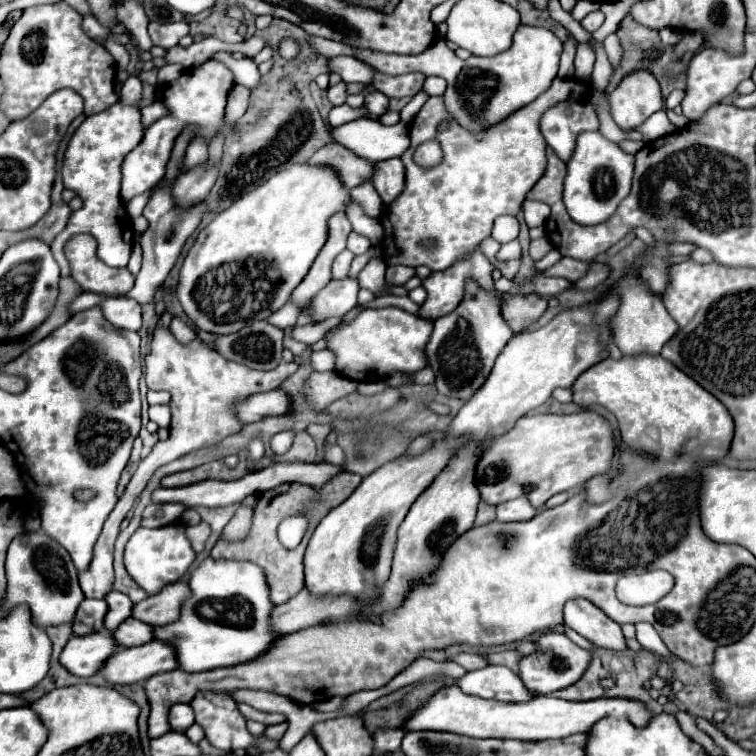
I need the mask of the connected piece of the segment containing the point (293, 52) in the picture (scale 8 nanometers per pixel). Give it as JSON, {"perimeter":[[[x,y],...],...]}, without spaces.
{"perimeter":[[[290,38],[281,40],[278,50],[279,54],[285,59],[292,59],[298,55],[298,45]]]}

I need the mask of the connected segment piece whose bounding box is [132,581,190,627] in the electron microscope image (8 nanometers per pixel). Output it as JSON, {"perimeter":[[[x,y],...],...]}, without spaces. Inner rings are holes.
{"perimeter":[[[180,581],[170,583],[160,593],[146,597],[140,603],[134,603],[132,617],[152,627],[168,625],[178,619],[180,605],[188,599],[188,595],[190,595],[190,589],[186,583],[180,583]]]}

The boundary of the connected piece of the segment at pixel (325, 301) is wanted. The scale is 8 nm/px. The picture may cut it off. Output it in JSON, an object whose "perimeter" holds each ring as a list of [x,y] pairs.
{"perimeter":[[[346,277],[340,281],[332,279],[306,307],[312,315],[312,323],[322,323],[330,317],[344,317],[358,303],[358,291],[360,285],[356,277]]]}

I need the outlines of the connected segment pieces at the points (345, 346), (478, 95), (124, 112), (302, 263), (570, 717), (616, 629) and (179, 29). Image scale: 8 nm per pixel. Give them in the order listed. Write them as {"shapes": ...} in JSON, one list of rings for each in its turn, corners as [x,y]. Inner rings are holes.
{"shapes":[[[[398,307],[367,308],[350,323],[328,335],[328,349],[336,353],[336,373],[354,381],[382,381],[392,371],[416,373],[428,365],[424,347],[432,333],[432,321]]],[[[520,25],[514,33],[514,43],[508,51],[502,51],[494,57],[468,57],[460,59],[452,49],[448,49],[446,39],[438,39],[432,47],[428,47],[420,55],[384,55],[384,53],[370,53],[368,49],[350,49],[344,43],[310,37],[310,47],[316,49],[324,57],[334,55],[354,55],[362,59],[364,63],[376,67],[382,73],[400,75],[410,71],[422,71],[426,75],[440,75],[448,81],[448,89],[444,93],[446,109],[454,115],[454,119],[470,129],[476,137],[480,133],[506,119],[516,109],[528,105],[534,101],[542,91],[546,91],[552,83],[552,79],[558,73],[560,67],[560,55],[562,55],[562,43],[554,33],[550,33],[546,27],[534,27],[534,25]]],[[[114,103],[110,109],[86,117],[74,131],[64,159],[64,187],[82,197],[84,207],[70,215],[66,229],[53,240],[51,251],[64,277],[70,275],[64,257],[64,243],[76,233],[90,233],[100,239],[100,261],[110,267],[126,267],[132,251],[132,221],[120,197],[120,165],[122,159],[142,141],[144,125],[140,123],[140,109]]],[[[308,163],[292,165],[270,177],[264,185],[240,197],[218,213],[212,223],[208,223],[196,237],[190,247],[182,267],[180,279],[176,285],[176,297],[188,315],[188,319],[202,331],[210,331],[216,335],[236,333],[244,325],[254,319],[268,319],[274,311],[278,311],[298,287],[298,283],[308,273],[314,263],[318,251],[324,247],[328,237],[328,219],[344,211],[350,201],[350,193],[342,187],[338,175],[330,167],[312,167]]],[[[456,685],[442,687],[436,691],[420,709],[416,709],[404,723],[404,731],[450,731],[468,737],[498,737],[498,739],[522,739],[522,741],[542,741],[542,739],[560,739],[574,733],[586,733],[598,719],[608,715],[626,717],[634,725],[646,725],[650,721],[650,711],[638,701],[626,699],[594,699],[584,703],[554,699],[554,697],[536,697],[528,703],[502,703],[486,701],[474,695],[462,693]]],[[[570,599],[564,605],[564,613],[566,613],[564,623],[582,637],[586,637],[588,641],[592,641],[596,647],[612,651],[628,649],[620,625],[606,617],[594,603],[586,599]]],[[[152,21],[148,25],[148,33],[152,37],[152,43],[160,45],[164,49],[178,45],[180,37],[188,35],[188,31],[190,31],[190,25],[186,21],[180,21],[180,23],[156,23],[156,21]]]]}

